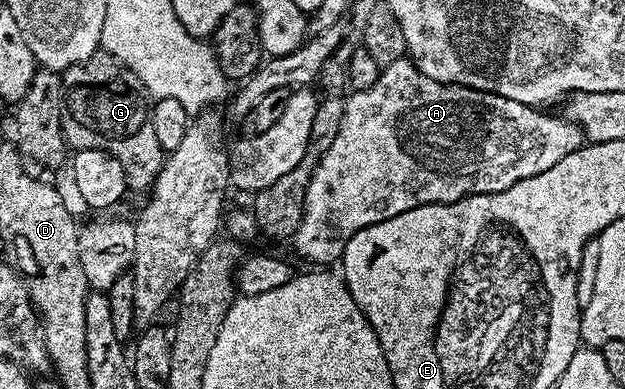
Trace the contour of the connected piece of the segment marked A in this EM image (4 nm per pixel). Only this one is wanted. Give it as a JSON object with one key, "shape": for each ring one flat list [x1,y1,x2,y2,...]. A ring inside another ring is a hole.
{"shape":[[403,60,385,67,379,79,367,91,353,91,346,99,346,111,332,146,317,159,317,166,312,172,310,183,306,189,306,207,300,220,300,228,296,228,292,245,298,249,302,258,310,262,334,262,341,259,346,241,358,230,369,226,380,226,390,218,401,218,404,212,433,206,436,202,460,202,469,194,505,194,508,188,517,186,520,180,536,178,540,172,548,172,552,164,560,164,564,156,577,154,584,145,584,135,574,122,567,122,565,117,554,114,542,114,541,109,525,106,516,100,508,100,508,96,493,94,487,90,477,90,471,86,449,86,446,82,437,82,424,76,414,67,414,63]]}

